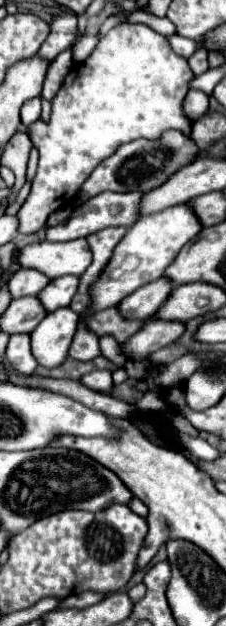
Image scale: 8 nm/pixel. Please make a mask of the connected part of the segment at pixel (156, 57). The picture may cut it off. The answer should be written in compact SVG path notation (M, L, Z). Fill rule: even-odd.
M119 24L109 30L91 52L91 56L77 64L65 76L63 86L59 88L53 104L51 104L51 120L49 122L33 122L29 126L31 142L39 150L39 166L33 178L31 192L25 204L19 210L19 232L33 234L41 230L47 222L47 216L57 208L63 208L73 202L75 194L83 186L83 182L91 176L91 172L117 150L117 146L125 142L133 142L137 138L157 140L165 130L179 130L185 136L191 134L193 120L183 110L183 100L189 90L189 82L195 78L185 58L173 52L169 40L145 24Z

